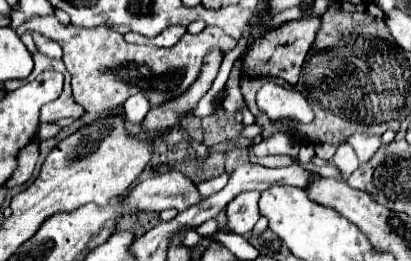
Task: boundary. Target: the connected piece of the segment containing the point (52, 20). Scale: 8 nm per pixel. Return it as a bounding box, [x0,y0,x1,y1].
[17,16,237,112]

